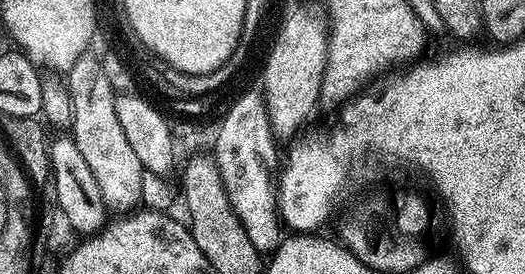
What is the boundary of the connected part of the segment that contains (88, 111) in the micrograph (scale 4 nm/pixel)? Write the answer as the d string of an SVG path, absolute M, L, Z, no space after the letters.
M91 51L80 54L73 67L65 75L65 88L71 96L71 123L70 136L75 138L77 149L81 155L85 155L85 163L89 163L89 169L97 179L97 187L101 187L101 195L105 203L112 210L122 210L124 207L135 207L142 202L145 192L143 177L145 170L141 159L137 159L133 147L129 147L129 139L125 139L125 131L121 131L121 122L117 119L117 107L115 106L116 94L114 89L107 87L109 77L105 75L105 67L98 56L96 58Z

